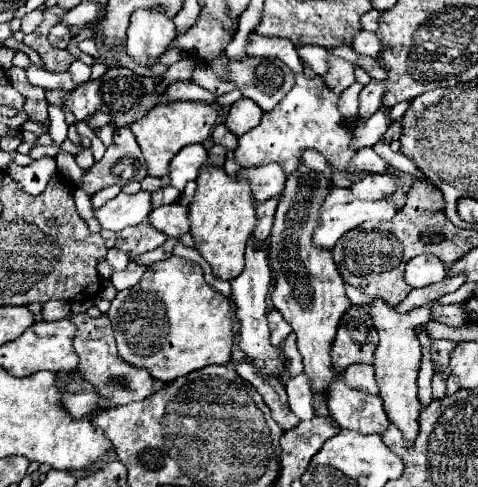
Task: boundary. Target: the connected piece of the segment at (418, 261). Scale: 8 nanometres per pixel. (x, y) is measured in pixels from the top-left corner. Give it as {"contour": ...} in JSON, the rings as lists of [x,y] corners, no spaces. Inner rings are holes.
{"contour":[[[420,254],[406,264],[404,280],[412,288],[424,288],[428,284],[440,282],[446,276],[444,262],[432,254]]]}

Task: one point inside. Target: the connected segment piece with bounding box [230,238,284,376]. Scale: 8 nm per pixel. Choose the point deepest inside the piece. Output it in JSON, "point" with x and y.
{"point":[249,290]}

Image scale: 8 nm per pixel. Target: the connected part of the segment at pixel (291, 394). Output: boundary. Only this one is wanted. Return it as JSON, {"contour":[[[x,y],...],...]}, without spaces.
{"contour":[[[306,374],[294,376],[286,384],[286,392],[288,392],[288,406],[300,420],[310,420],[316,414],[314,408],[316,394],[312,392],[310,378],[306,378]]]}

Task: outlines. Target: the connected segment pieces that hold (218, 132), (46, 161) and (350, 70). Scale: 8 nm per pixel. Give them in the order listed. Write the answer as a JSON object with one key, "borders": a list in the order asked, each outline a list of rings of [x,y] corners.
{"borders":[[[[218,124],[218,126],[214,128],[212,138],[214,138],[214,142],[216,142],[216,144],[226,146],[228,150],[234,150],[234,148],[236,148],[236,144],[238,144],[238,136],[236,136],[236,134],[232,134],[224,124]]],[[[40,158],[40,160],[32,162],[30,166],[18,166],[18,164],[10,162],[6,172],[14,180],[18,180],[28,194],[36,196],[36,194],[44,192],[48,180],[56,174],[56,162],[54,162],[54,158]]],[[[332,56],[330,58],[330,68],[328,68],[328,74],[324,76],[324,82],[326,86],[336,92],[336,94],[342,94],[352,82],[354,82],[354,66],[342,58],[336,58]]]]}

